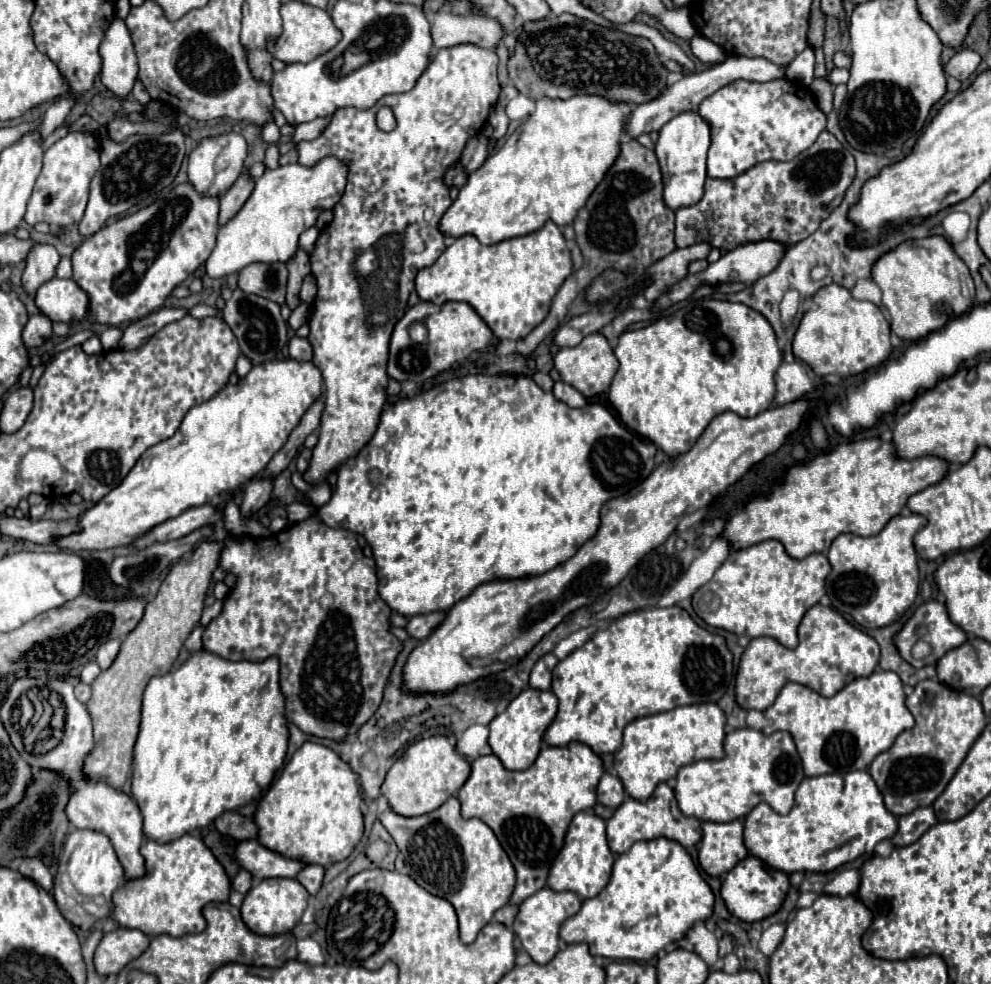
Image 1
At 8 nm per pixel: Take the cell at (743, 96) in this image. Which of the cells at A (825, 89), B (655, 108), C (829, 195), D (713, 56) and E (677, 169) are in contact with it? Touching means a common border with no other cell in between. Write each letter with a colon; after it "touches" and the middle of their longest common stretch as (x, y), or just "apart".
A: touches (816, 101)
B: touches (732, 82)
C: touches (768, 160)
D: apart
E: touches (709, 139)

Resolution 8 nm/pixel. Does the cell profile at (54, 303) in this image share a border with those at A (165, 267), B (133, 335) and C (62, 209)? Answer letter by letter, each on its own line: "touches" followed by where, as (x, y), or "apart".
A: touches (84, 292)
B: apart
C: apart

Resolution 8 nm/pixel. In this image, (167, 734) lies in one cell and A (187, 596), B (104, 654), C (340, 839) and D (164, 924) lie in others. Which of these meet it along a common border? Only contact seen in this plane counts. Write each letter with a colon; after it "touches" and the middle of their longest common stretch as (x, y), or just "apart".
A: touches (140, 719)
B: apart
C: touches (267, 788)
D: touches (167, 842)

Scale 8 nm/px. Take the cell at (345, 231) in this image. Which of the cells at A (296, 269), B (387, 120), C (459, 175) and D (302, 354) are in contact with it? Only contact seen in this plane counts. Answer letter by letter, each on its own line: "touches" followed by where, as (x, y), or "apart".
A: touches (310, 263)
B: touches (394, 119)
C: touches (446, 171)
D: touches (311, 347)

